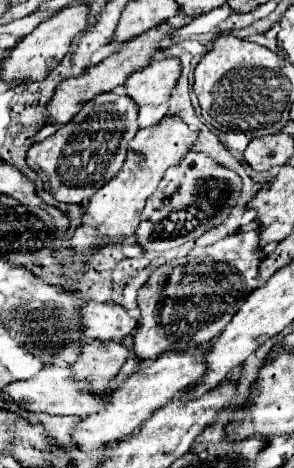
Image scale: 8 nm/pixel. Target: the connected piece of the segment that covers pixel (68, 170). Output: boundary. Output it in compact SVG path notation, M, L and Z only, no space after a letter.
M116 91L102 93L92 101L84 103L80 113L74 115L72 121L62 125L54 135L46 137L40 143L34 143L28 151L28 159L26 159L28 167L44 177L48 191L52 191L58 201L86 203L100 187L104 187L120 171L128 153L128 143L138 131L136 119L138 119L138 105L132 99L128 99L128 95L118 95Z

